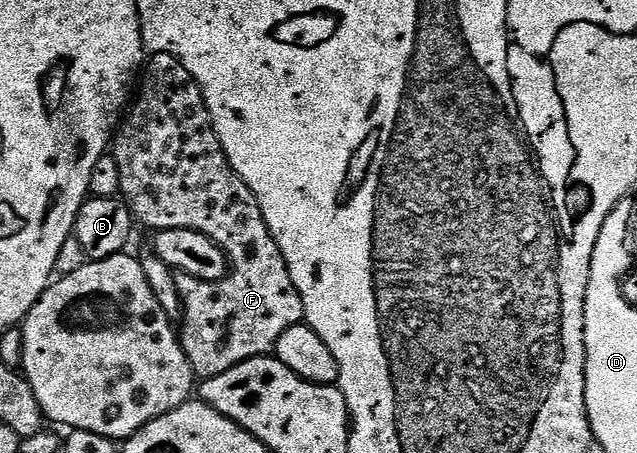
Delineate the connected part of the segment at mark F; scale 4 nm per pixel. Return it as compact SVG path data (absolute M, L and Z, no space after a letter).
M168 53L149 56L140 75L136 98L117 128L112 154L116 165L120 165L121 198L141 226L143 223L154 231L199 231L212 237L212 241L216 241L216 245L226 252L228 274L216 285L191 275L177 276L182 296L180 342L194 365L195 376L219 375L257 355L270 355L277 348L282 334L303 322L302 298L290 276L290 266L284 261L264 221L264 213L252 189L248 189L246 182L234 172L220 145L220 137L216 137L210 110L206 108L198 83L176 57Z

